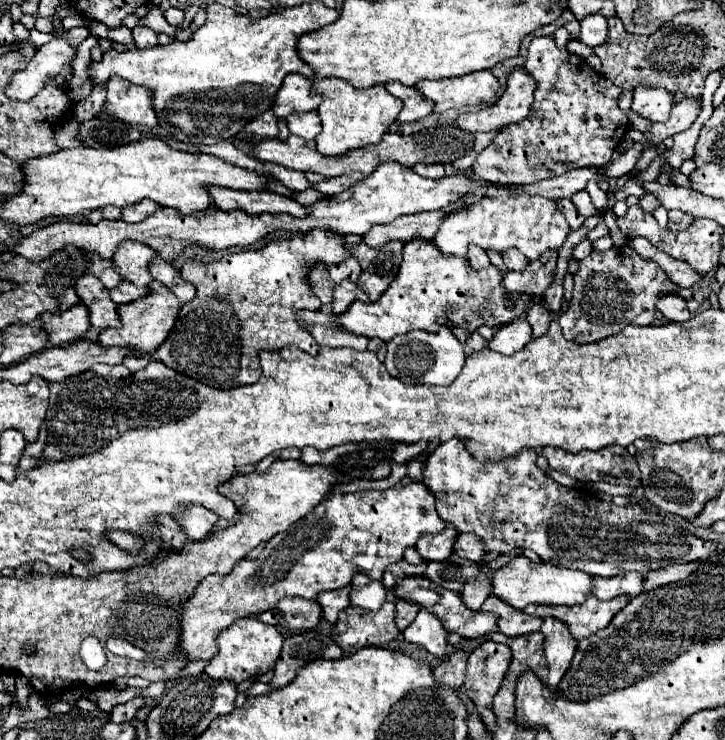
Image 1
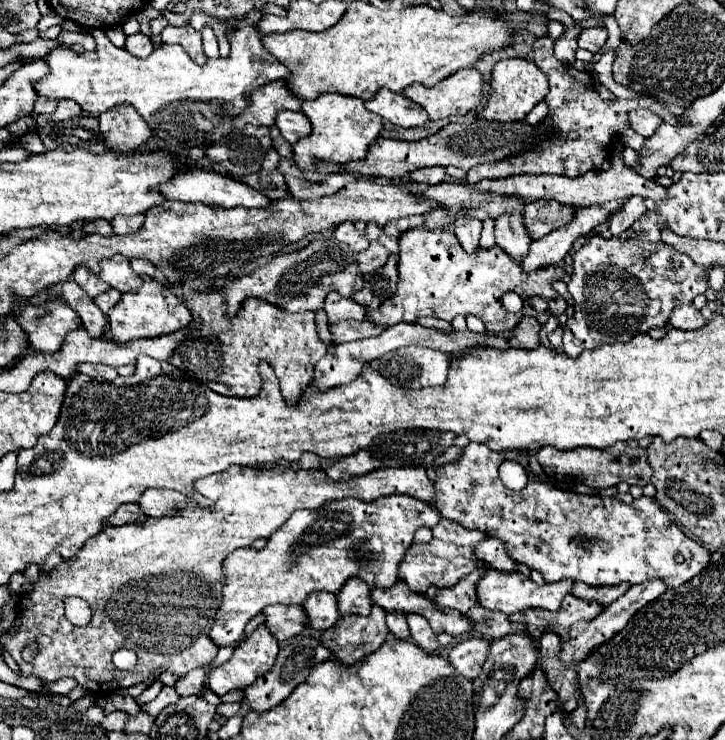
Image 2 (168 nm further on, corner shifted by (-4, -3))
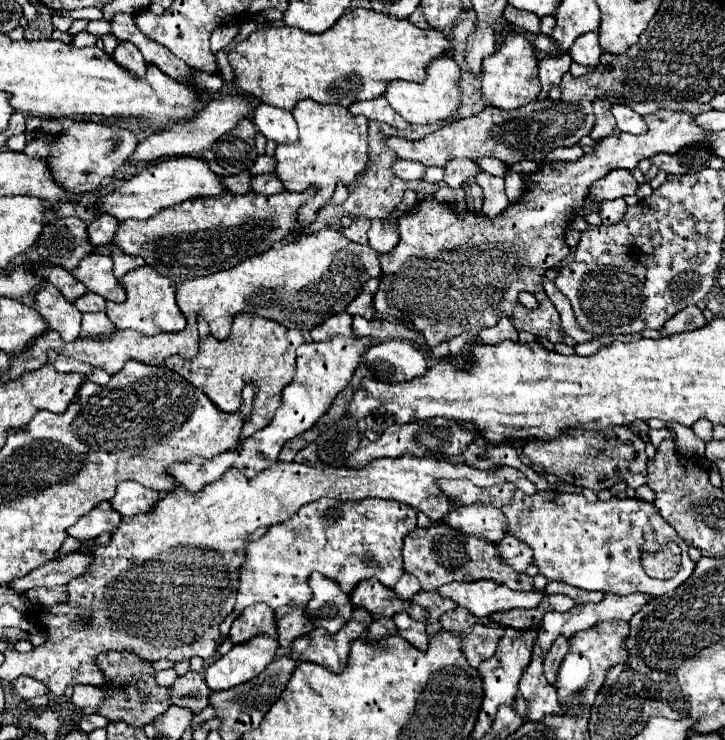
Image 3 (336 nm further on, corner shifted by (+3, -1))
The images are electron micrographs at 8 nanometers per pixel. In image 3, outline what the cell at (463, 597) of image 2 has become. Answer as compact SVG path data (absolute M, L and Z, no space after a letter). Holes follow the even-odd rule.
M418 591L410 601L416 603L416 605L420 605L422 609L426 609L428 621L438 621L440 615L444 615L446 611L450 611L450 609L456 607L454 601L442 599L436 591Z

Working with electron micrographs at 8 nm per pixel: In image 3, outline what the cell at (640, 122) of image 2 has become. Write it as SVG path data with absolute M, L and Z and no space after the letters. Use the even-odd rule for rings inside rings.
M614 103L610 111L612 111L612 115L614 115L614 119L616 119L616 125L618 125L620 131L632 133L632 135L642 135L642 133L646 131L644 119L642 119L636 111L632 111L628 105L624 105L624 103Z

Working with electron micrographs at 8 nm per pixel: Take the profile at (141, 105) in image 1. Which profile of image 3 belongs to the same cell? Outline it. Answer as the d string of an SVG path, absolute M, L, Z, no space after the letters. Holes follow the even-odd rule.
M80 121L68 125L58 139L50 145L50 157L46 159L48 169L58 185L68 189L74 195L84 195L100 189L106 177L114 177L114 173L126 163L126 159L136 149L136 135L130 129L108 127L92 121Z

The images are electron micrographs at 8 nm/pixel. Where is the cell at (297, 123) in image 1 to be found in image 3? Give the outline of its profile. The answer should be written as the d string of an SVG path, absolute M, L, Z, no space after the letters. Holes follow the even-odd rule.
M258 105L254 111L254 125L274 143L294 143L298 137L298 127L292 113L274 105Z

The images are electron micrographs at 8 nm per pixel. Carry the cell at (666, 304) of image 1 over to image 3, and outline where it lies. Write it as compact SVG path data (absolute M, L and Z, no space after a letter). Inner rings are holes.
M694 305L694 307L686 307L680 313L676 313L666 325L664 329L668 331L668 335L676 335L676 333L684 333L684 331L694 331L706 325L706 319L702 315L702 311Z

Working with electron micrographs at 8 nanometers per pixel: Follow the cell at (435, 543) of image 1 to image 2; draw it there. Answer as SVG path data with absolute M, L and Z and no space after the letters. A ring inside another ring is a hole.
M441 519L433 529L431 529L435 539L441 541L449 541L455 545L467 545L467 547L475 547L475 543L479 543L481 539L485 539L487 535L483 531L469 531L465 527L461 527L459 523L451 523L449 519Z

